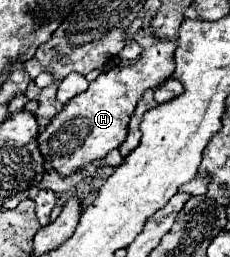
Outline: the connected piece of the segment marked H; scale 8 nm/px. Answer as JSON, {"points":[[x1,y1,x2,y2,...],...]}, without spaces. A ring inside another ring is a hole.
{"points":[[146,25,146,33,154,35,158,41,146,47,142,57,128,67,112,67,90,83,90,87,70,99,64,109,50,121,50,125,40,133,40,151,62,175,70,175,82,169,86,163,102,159,108,151,120,147,128,135,128,123,136,109,136,103,146,89,156,89,168,81,174,73,174,51,178,47,176,39,162,39,154,33,152,25]]}

